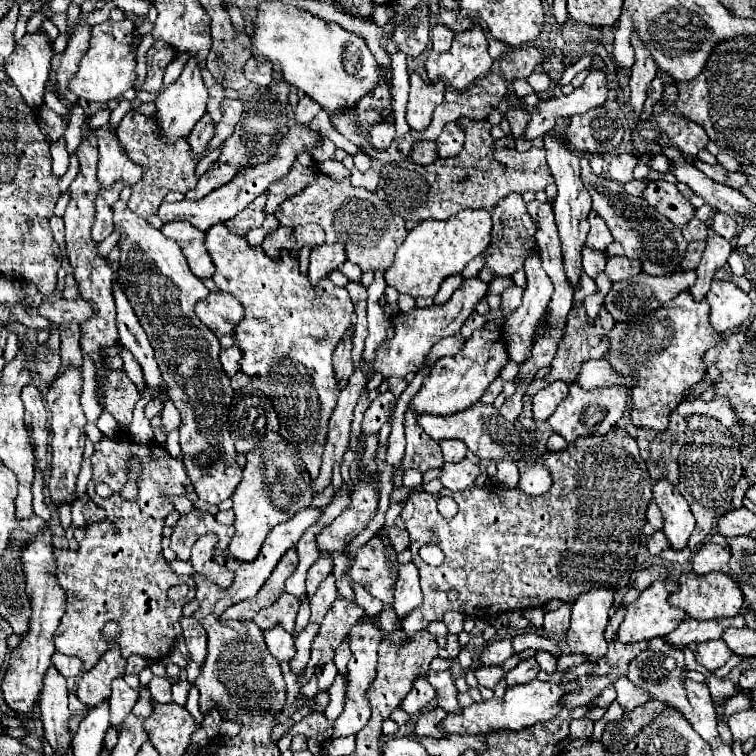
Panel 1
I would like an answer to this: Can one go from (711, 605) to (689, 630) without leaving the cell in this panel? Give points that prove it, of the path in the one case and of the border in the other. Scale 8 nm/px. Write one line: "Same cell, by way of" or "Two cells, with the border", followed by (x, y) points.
Two cells, with the border (686, 617), (691, 617), (695, 620), (705, 621), (717, 618), (730, 618), (733, 616), (737, 616), (737, 614), (740, 614), (742, 612)

